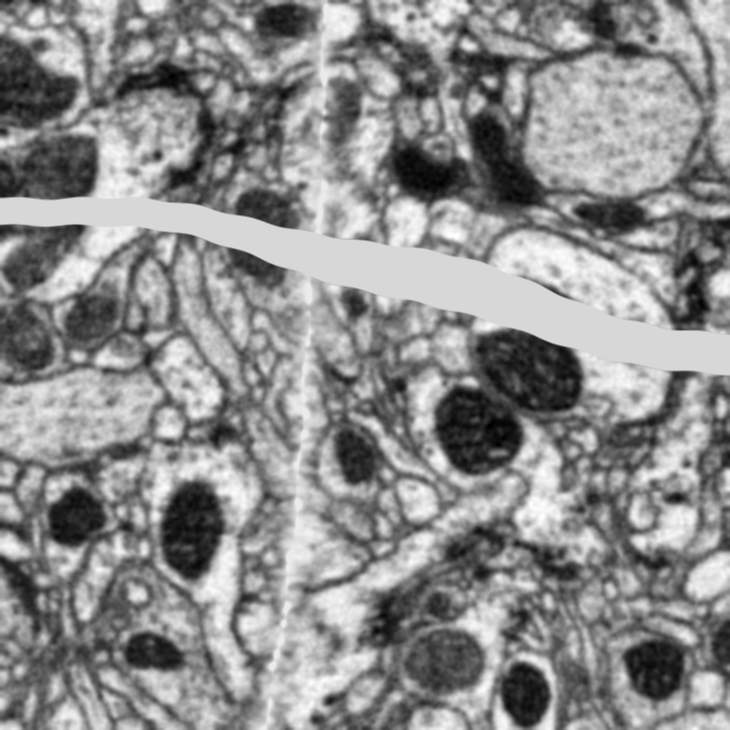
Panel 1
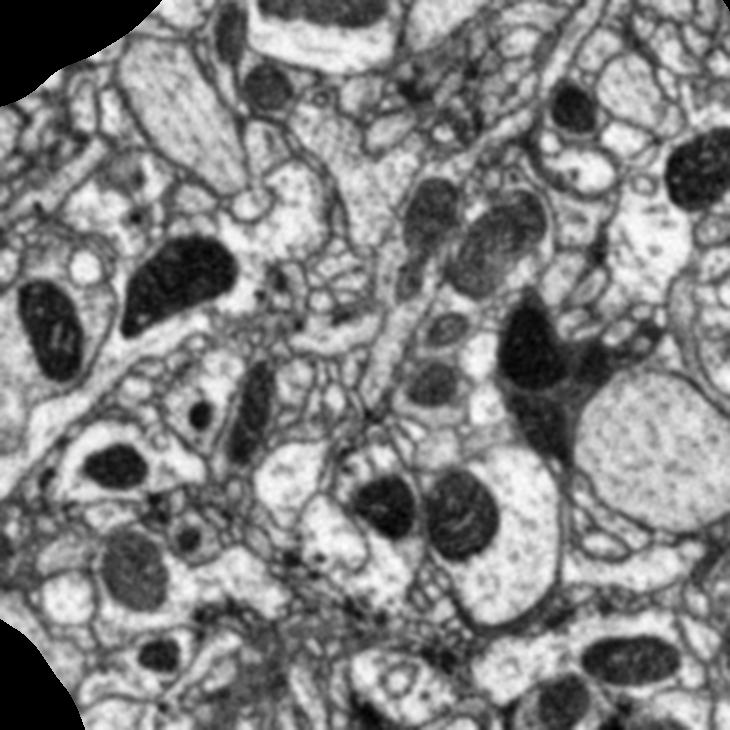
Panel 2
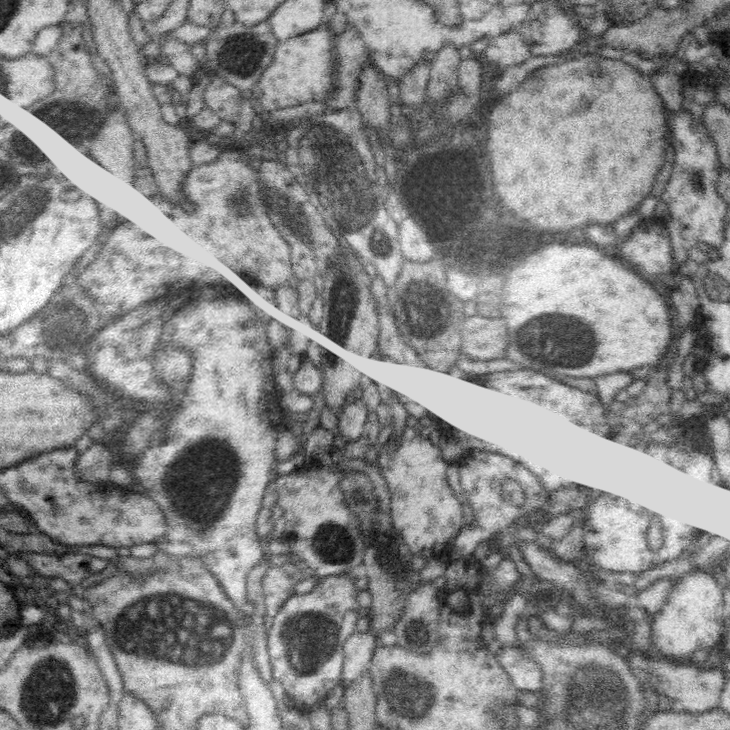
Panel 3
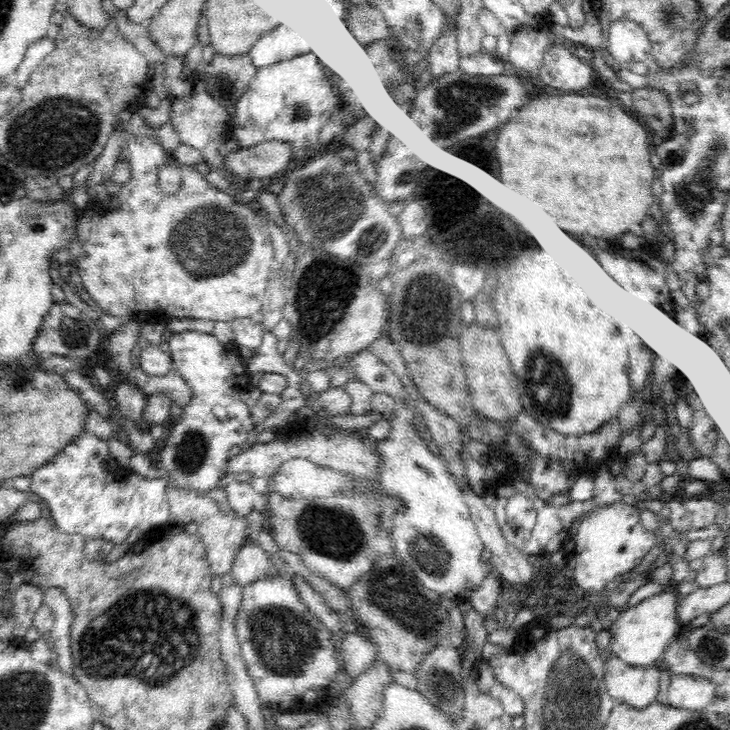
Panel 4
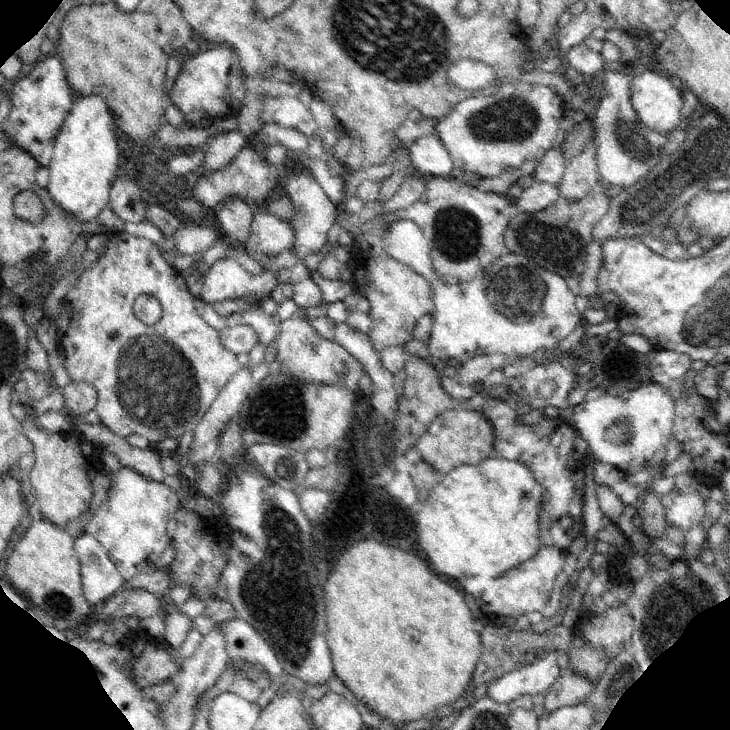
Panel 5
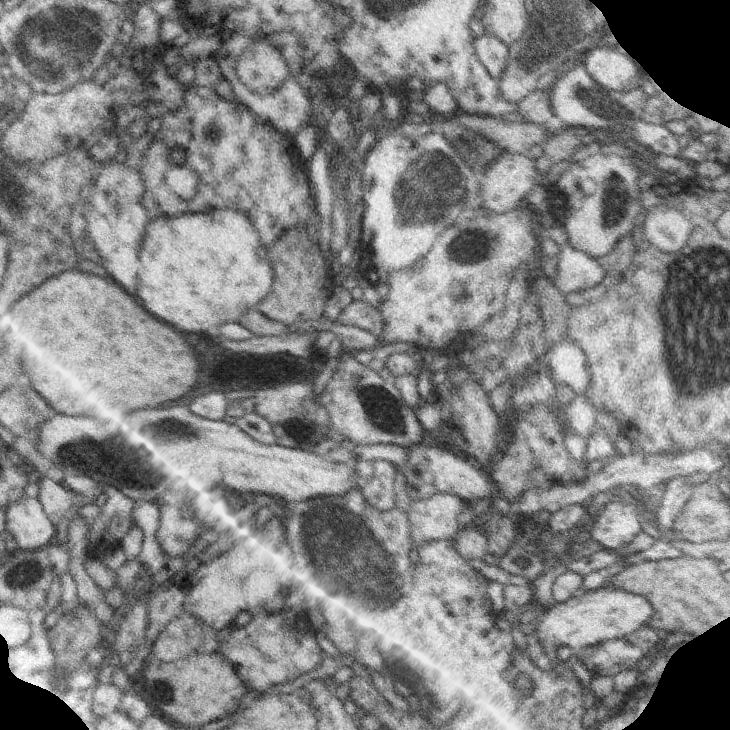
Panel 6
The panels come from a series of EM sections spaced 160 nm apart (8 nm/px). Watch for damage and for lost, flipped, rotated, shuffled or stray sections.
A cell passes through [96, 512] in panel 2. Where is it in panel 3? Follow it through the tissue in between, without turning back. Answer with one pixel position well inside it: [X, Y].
[358, 652]

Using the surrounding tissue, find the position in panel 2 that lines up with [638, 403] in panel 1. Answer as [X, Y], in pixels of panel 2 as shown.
[488, 619]

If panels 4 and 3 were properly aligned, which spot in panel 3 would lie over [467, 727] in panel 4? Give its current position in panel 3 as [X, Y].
[452, 696]

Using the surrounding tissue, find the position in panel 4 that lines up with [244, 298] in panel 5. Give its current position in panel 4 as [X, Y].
[220, 348]

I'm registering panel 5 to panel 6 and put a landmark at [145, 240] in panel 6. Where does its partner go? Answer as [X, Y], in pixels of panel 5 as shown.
[505, 562]

